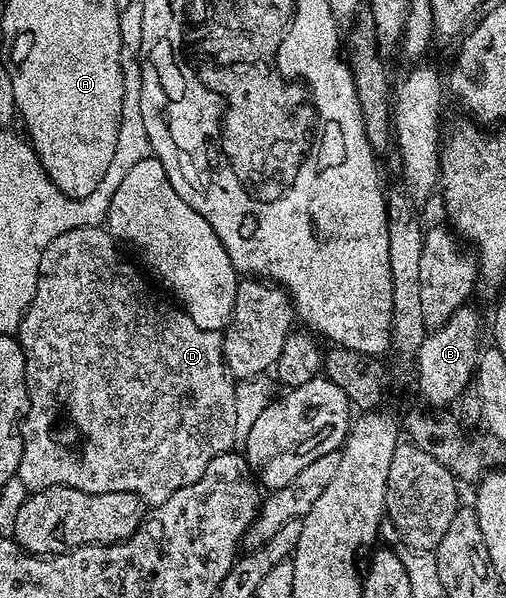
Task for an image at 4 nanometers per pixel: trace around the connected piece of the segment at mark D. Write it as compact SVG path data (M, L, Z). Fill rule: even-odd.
M80 226L73 230L65 230L63 234L57 234L57 238L53 238L53 242L49 242L49 246L41 254L39 259L39 281L37 282L37 290L35 297L27 312L23 316L23 320L19 324L17 339L21 350L25 354L25 382L27 383L27 415L21 421L21 431L23 433L23 449L21 450L21 462L19 463L19 471L17 473L18 483L23 483L27 490L31 492L40 492L49 486L69 486L77 490L85 490L89 494L105 494L106 492L132 492L143 499L144 505L154 506L165 502L165 498L169 498L173 494L177 494L177 490L181 490L181 486L189 486L193 482L197 482L201 478L201 474L205 474L205 466L209 466L209 462L213 462L213 458L217 458L223 452L230 452L236 447L237 443L237 398L235 397L236 381L233 379L230 370L227 369L227 363L223 357L223 337L219 332L213 330L203 330L201 326L197 326L197 322L193 322L193 318L189 318L189 314L184 312L182 307L176 306L174 303L166 304L161 297L155 296L153 289L147 285L147 280L119 253L120 245L114 236L107 231L106 227L89 228Z

